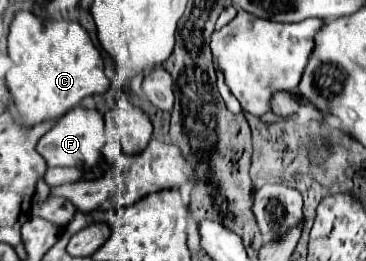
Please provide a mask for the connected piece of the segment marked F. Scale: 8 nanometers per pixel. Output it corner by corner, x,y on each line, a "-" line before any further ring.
77,106
69,110
59,122
39,140
37,152
45,158
47,166
77,166
83,170
91,170
101,160
101,146
105,144
103,134
103,114
99,110
87,110

